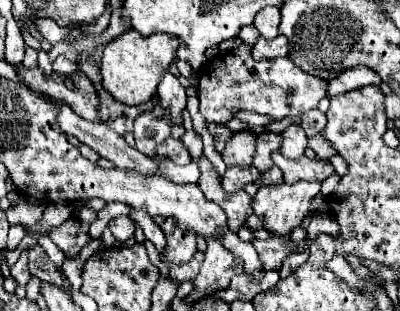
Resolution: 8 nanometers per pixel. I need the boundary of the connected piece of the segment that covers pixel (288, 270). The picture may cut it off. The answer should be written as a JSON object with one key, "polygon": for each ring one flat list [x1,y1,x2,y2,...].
{"polygon":[[304,250,299,253,291,254,290,256,288,256,284,260,279,270,280,278,285,279,289,275,291,275,295,269,297,269,299,266,301,266,307,261,308,257,309,254]]}

